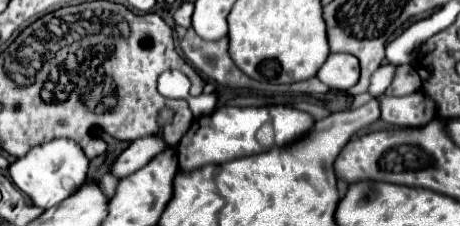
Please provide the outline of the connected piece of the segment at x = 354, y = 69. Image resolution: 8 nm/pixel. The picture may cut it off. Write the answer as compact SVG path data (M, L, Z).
M341 53L341 55L329 55L323 67L317 73L319 81L323 81L331 89L347 91L353 87L359 79L359 61L353 55Z

